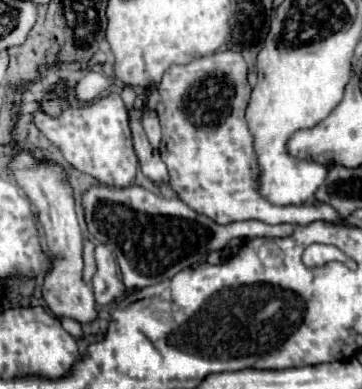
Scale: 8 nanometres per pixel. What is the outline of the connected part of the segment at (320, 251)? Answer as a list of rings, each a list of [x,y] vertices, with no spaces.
[[[311,244],[305,254],[303,254],[305,264],[309,266],[321,266],[327,264],[331,260],[345,260],[345,254],[333,246],[325,246],[325,244]]]

